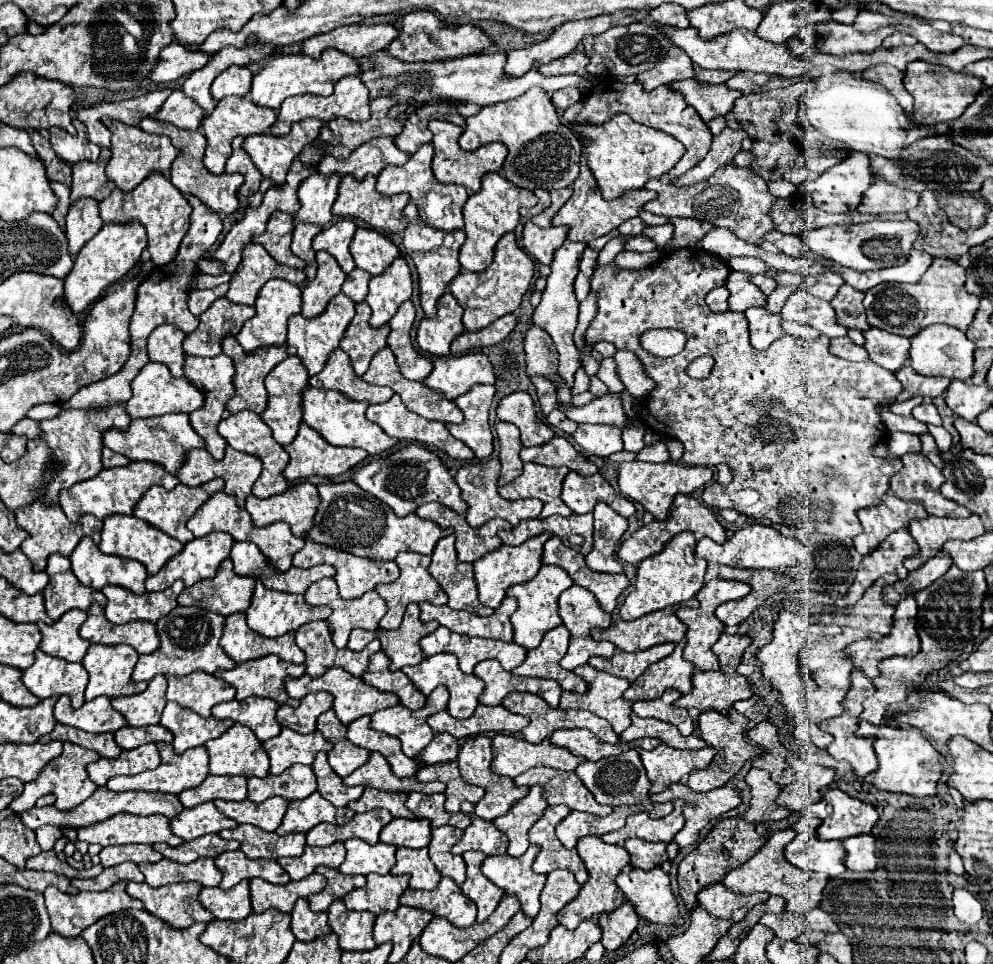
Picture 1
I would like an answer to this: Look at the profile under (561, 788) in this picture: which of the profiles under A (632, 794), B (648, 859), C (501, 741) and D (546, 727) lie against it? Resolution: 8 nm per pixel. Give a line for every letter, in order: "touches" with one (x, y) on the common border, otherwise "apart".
A: touches (590, 791)
B: apart
C: touches (544, 766)
D: apart

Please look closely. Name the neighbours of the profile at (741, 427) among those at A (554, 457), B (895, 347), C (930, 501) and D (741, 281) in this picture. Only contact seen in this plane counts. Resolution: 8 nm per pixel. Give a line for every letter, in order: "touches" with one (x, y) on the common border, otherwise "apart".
A: apart
B: touches (880, 366)
C: touches (896, 473)
D: touches (736, 311)

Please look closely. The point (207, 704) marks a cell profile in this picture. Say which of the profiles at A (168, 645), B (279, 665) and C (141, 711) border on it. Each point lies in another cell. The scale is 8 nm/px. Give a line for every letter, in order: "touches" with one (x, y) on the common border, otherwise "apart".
A: touches (190, 673)
B: touches (227, 683)
C: touches (166, 688)

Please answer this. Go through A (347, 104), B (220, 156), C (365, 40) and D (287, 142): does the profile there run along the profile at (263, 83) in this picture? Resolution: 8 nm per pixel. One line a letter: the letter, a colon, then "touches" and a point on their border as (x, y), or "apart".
A: touches (317, 94)
B: touches (263, 106)
C: touches (326, 50)
D: apart

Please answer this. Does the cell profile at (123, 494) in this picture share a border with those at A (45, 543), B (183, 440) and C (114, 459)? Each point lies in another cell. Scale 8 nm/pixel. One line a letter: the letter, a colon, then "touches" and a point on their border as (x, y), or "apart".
A: touches (79, 518)
B: touches (153, 463)
C: touches (116, 467)

